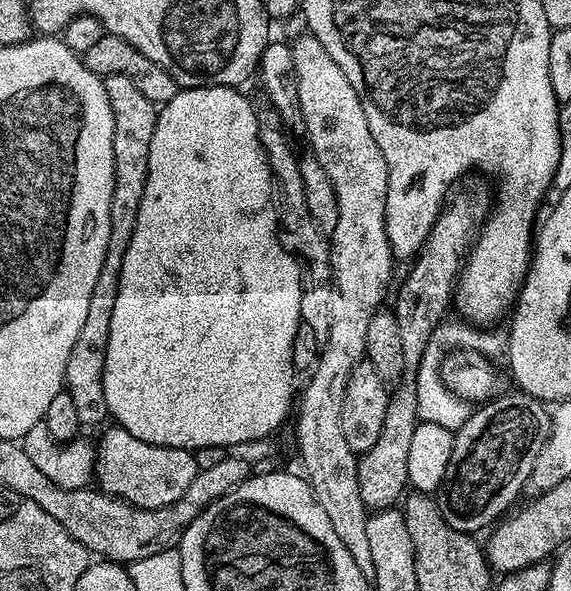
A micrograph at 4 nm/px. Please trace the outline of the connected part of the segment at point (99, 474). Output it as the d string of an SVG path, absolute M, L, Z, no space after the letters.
M119 425L98 439L96 449L95 482L99 490L124 499L142 509L162 509L178 501L190 489L190 481L196 476L196 457L191 450L183 447L159 447L146 441L138 441Z

